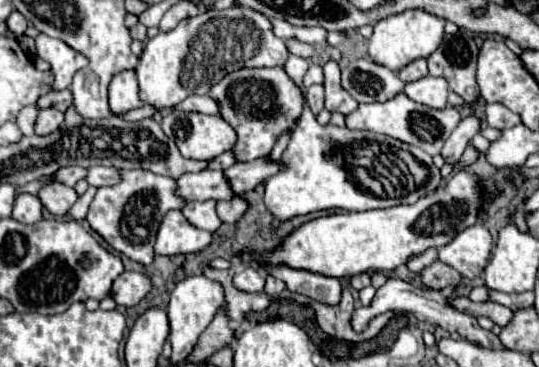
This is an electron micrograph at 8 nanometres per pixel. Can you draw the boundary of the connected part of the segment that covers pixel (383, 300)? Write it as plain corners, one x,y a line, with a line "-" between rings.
387,279
387,283
383,287
377,289
373,301
369,305
357,305
353,315
351,315
351,327
353,331
361,333
367,329
369,321
375,319
377,315
381,313
387,313
387,311
401,311
401,313
413,313
419,321
429,321
437,327
443,327
445,331
453,333
457,331
463,339
471,341
471,343
477,343
481,347
487,347
487,349
505,349
505,345
501,343
499,335
495,335
491,329
483,329
479,327
477,323
477,317
473,315
467,315
467,313
459,313
457,309
451,309
447,305
447,301
452,296
456,287
448,286
441,291
431,291
431,289
419,289
419,287
413,287
411,283
407,281
401,281
401,279

